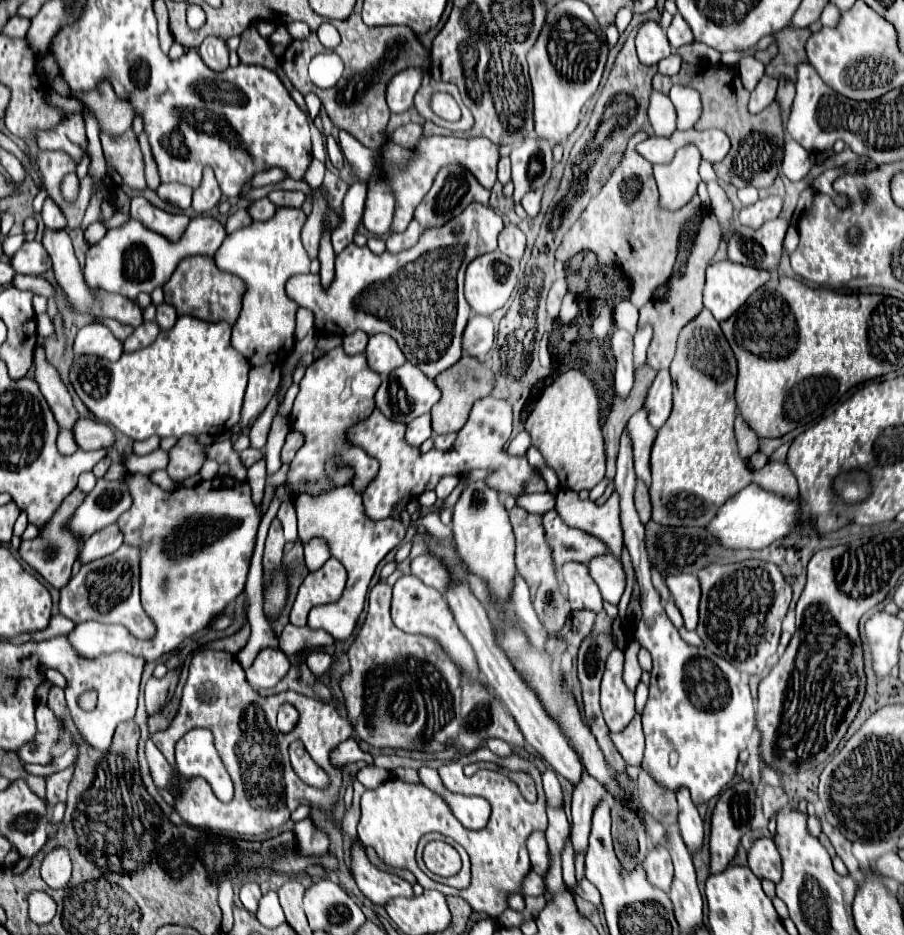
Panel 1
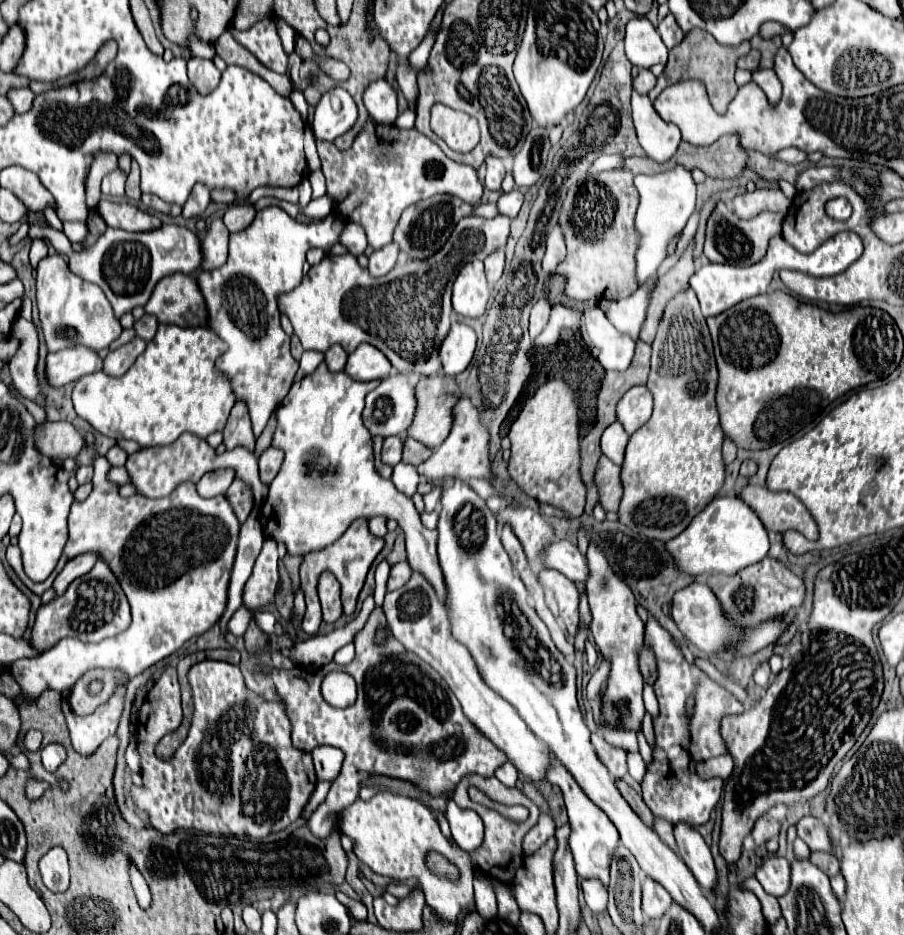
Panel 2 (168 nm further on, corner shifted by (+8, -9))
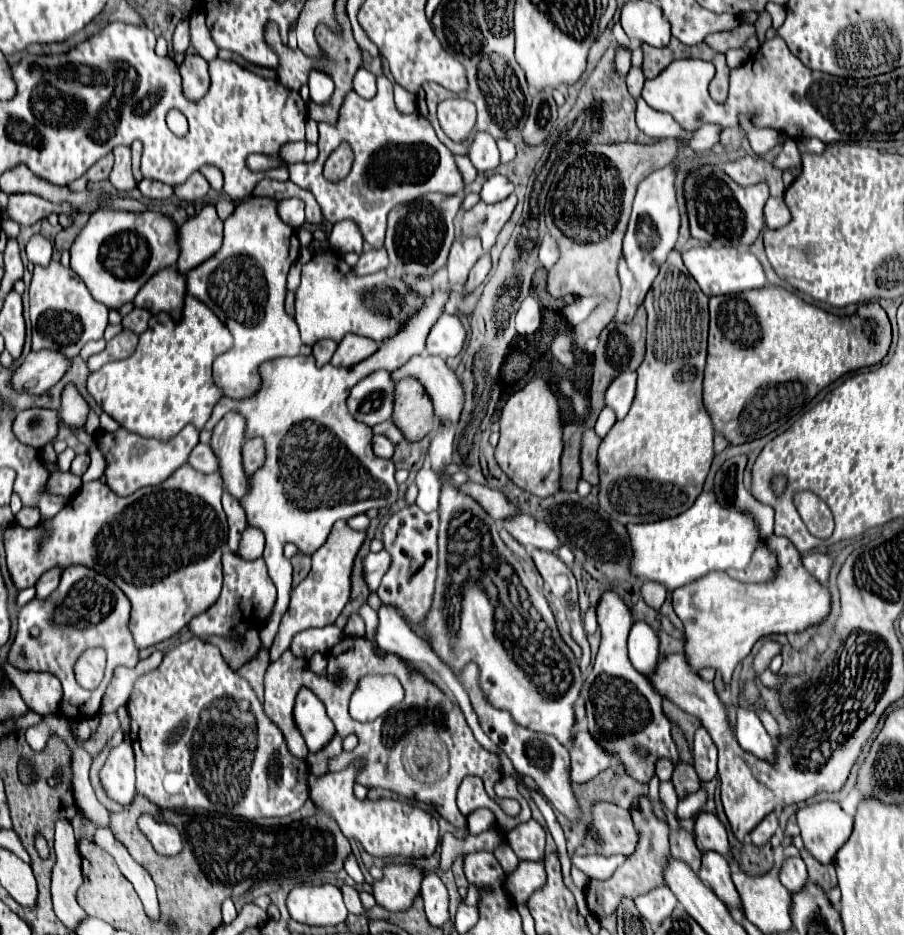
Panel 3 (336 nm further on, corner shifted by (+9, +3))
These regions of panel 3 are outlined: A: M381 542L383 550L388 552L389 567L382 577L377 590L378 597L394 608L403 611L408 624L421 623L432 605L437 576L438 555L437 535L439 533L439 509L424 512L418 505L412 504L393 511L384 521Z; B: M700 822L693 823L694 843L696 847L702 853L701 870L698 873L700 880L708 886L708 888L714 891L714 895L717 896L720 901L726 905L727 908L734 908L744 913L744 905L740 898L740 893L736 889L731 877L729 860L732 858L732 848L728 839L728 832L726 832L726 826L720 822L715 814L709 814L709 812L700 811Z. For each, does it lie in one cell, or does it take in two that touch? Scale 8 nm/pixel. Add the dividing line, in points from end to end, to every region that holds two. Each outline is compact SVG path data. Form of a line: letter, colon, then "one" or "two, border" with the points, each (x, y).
A: one
B: two, border (703, 854), (706, 851), (713, 850), (727, 859)

